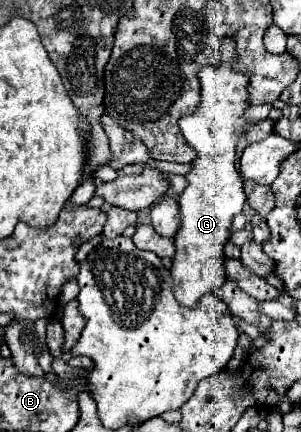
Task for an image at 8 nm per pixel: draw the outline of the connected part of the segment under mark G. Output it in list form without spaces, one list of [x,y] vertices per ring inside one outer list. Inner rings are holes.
[[[224,39],[222,43],[222,61],[218,67],[206,65],[200,71],[200,81],[202,81],[202,103],[200,107],[192,113],[180,119],[180,129],[188,141],[188,145],[198,153],[194,159],[194,169],[192,173],[186,175],[188,179],[188,187],[184,189],[184,193],[178,197],[178,205],[180,205],[180,215],[182,215],[182,225],[180,231],[174,239],[176,245],[176,255],[174,255],[174,263],[170,269],[172,275],[172,291],[176,301],[182,307],[196,307],[200,303],[200,297],[204,293],[216,291],[224,285],[226,281],[226,271],[224,271],[224,245],[230,237],[230,225],[232,219],[244,211],[246,205],[246,195],[242,189],[242,177],[236,169],[236,141],[238,141],[238,133],[244,127],[244,113],[250,107],[248,103],[248,77],[242,73],[232,71],[232,61],[236,61],[236,51],[234,51],[234,39]]]

